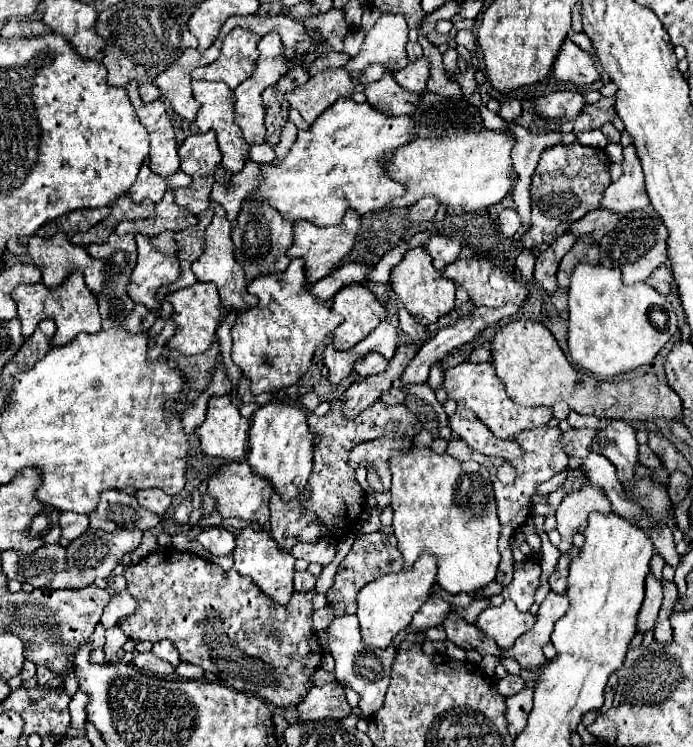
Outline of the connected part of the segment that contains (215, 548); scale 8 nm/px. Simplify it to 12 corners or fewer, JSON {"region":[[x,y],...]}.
{"region":[[207,528],[197,540],[213,556],[231,554],[235,536],[225,528]]}

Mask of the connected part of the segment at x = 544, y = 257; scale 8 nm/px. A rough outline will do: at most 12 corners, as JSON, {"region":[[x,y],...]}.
{"region":[[565,232],[535,262],[535,280],[557,290],[559,262],[575,244]]}

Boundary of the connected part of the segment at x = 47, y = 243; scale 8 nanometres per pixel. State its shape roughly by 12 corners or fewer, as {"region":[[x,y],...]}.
{"region":[[63,232],[29,238],[29,256],[45,286],[81,270],[93,294],[103,290],[105,264]]}

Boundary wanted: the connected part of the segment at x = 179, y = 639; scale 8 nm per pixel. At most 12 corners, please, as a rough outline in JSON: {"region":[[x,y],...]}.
{"region":[[157,548],[123,576],[131,640],[281,708],[321,664],[313,592]]}

